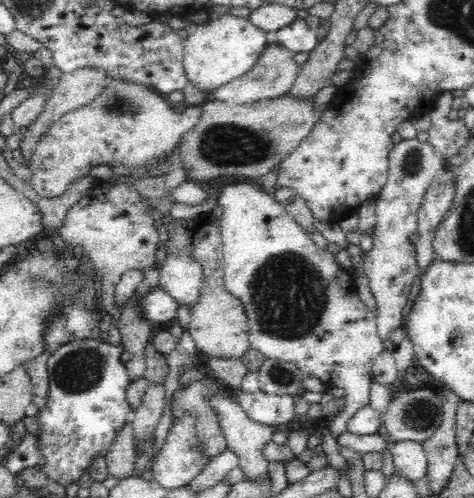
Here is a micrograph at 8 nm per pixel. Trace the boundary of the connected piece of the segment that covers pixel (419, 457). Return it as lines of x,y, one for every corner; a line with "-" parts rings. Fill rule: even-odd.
405,440
397,441
391,449
395,470
408,479
418,480
427,474
427,455
421,442

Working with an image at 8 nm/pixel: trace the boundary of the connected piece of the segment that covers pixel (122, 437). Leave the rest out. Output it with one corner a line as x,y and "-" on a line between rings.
131,423
123,424
111,442
110,448
112,450
105,456
109,475
118,478
118,480
132,477
138,453
133,437

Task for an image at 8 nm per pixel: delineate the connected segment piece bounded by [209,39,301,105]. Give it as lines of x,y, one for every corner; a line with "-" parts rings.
272,39
264,47
256,64
246,74
234,79
232,82
228,82
228,84
224,84
224,86
220,86
220,88
216,88
210,94
209,99
236,105
246,105
286,95
292,88
301,69
301,65
294,61
294,55
295,53
280,46

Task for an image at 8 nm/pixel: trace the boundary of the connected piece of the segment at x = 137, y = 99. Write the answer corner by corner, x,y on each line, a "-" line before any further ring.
108,78
104,90
90,104
66,112
48,128
48,134
40,136
27,165
33,173
33,178
28,184
31,184
33,190
43,198
58,198
66,192
70,184
82,180
82,176
90,176
90,167
97,164
112,166
114,163
122,163
140,172
142,169
156,167
162,157
172,153
182,136
196,126
200,116
202,116
200,106
189,105
186,112
176,113
166,95
153,88
133,82
128,84
119,78

